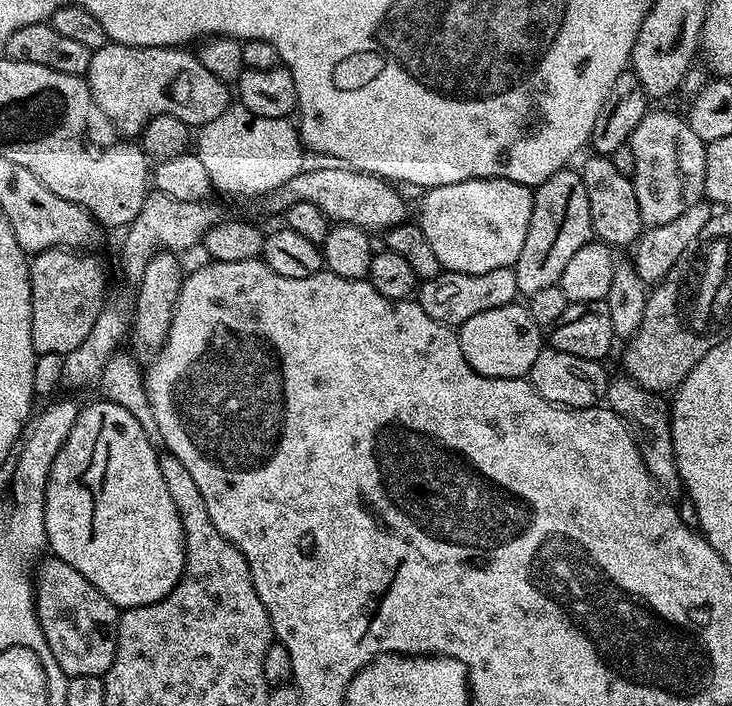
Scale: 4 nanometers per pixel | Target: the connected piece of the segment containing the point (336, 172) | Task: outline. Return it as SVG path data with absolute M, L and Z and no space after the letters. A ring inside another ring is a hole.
M347 166L328 167L332 168L309 167L299 172L294 178L290 178L290 182L271 193L266 203L280 214L298 202L314 202L314 206L318 206L318 210L322 210L329 221L358 226L369 234L383 234L409 219L409 205L405 198L382 177L371 176L368 172L356 172Z

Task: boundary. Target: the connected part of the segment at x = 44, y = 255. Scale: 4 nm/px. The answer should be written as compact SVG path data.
M51 248L31 257L28 277L32 295L34 350L37 354L65 357L85 341L86 334L93 329L99 312L104 308L104 268L92 254L70 248Z

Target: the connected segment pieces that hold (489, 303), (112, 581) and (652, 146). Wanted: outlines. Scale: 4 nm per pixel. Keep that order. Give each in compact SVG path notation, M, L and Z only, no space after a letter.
M515 267L486 270L486 274L462 274L441 271L440 275L423 281L418 288L418 303L434 322L459 326L466 318L482 314L482 310L498 310L498 306L513 303L518 296Z
M99 398L76 413L76 421L62 446L44 495L44 525L51 555L66 562L90 582L118 610L150 606L170 594L184 573L184 531L162 479L158 451L150 446L137 418L119 404Z
M649 110L638 122L630 143L636 159L632 184L636 187L642 222L648 228L662 226L678 218L682 210L690 210L690 206L701 203L706 178L706 145L690 130L683 115Z

